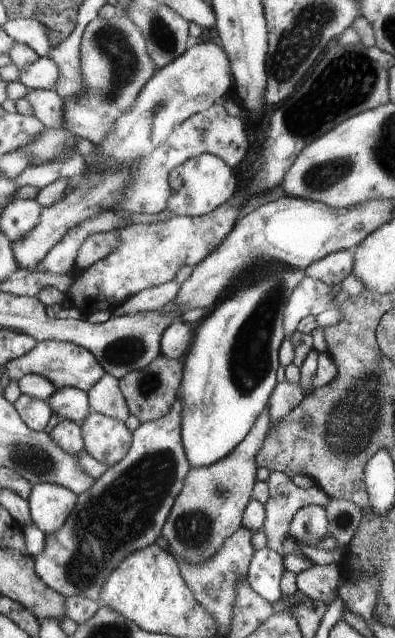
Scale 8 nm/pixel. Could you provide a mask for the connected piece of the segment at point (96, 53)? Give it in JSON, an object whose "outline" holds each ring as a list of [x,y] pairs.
{"outline":[[[95,16],[83,32],[80,43],[80,62],[85,93],[77,100],[62,99],[64,123],[61,128],[48,129],[36,142],[23,146],[37,161],[49,162],[54,155],[75,148],[75,138],[82,137],[99,145],[113,131],[116,122],[132,108],[147,82],[158,70],[151,59],[143,29],[128,16],[105,19]]]}

